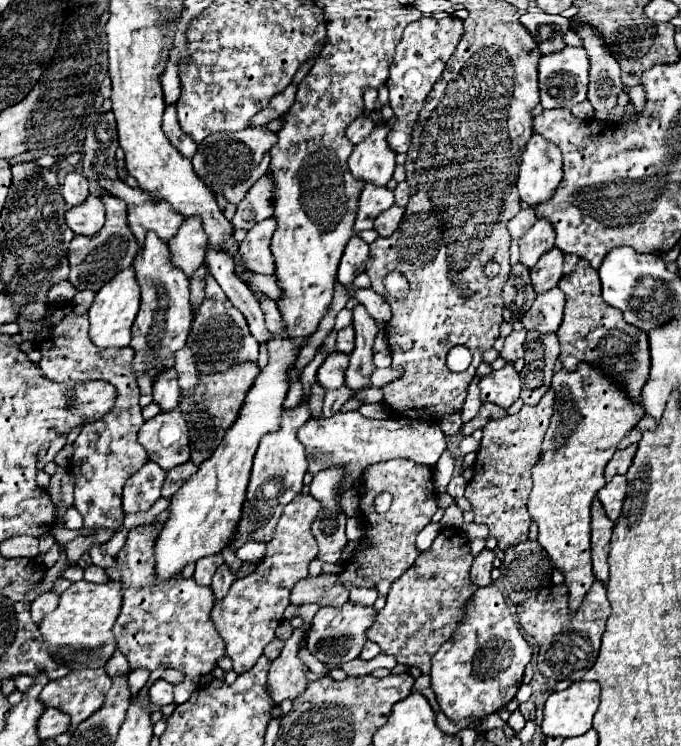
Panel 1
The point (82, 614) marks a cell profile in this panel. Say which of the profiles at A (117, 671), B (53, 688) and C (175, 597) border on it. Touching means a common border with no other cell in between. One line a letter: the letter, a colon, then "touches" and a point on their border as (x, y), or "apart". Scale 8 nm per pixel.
A: touches (109, 657)
B: touches (86, 668)
C: touches (115, 622)

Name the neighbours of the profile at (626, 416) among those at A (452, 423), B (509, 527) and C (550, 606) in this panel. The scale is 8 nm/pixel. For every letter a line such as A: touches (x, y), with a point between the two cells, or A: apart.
A: apart
B: touches (539, 454)
C: touches (581, 600)

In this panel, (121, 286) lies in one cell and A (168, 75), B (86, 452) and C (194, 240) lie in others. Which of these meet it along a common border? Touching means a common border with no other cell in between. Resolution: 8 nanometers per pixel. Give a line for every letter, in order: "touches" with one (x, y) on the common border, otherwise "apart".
A: apart
B: touches (98, 345)
C: apart

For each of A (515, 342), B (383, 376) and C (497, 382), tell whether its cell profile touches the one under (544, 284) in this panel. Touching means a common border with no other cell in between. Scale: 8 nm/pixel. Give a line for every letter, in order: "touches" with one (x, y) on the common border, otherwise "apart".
A: apart
B: apart
C: apart

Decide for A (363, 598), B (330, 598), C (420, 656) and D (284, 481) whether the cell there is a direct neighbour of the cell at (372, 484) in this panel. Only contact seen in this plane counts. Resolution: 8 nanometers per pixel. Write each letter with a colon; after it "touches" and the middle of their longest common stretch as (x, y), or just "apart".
A: touches (362, 586)
B: touches (342, 583)
C: touches (408, 567)
D: apart

